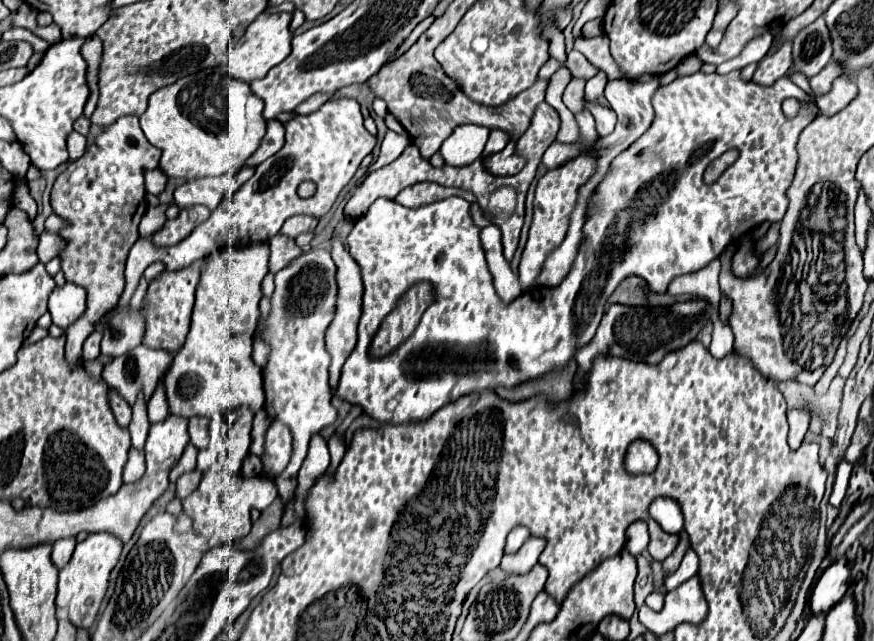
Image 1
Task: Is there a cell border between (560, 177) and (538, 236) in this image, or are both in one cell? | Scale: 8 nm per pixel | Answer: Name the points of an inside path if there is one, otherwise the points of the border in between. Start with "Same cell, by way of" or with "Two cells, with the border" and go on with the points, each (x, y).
Same cell, by way of (552, 224)

